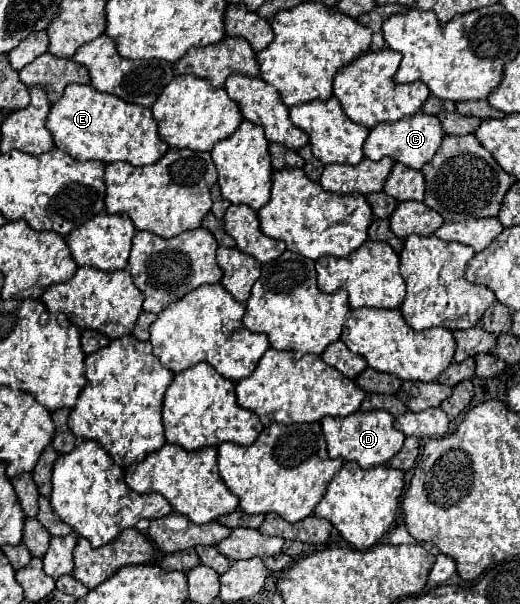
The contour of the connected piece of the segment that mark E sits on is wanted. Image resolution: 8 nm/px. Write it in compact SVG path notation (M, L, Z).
M71 84L59 102L51 106L47 128L53 134L55 146L75 160L101 160L109 162L129 162L133 166L155 164L167 150L167 142L161 140L157 132L157 122L149 108L139 104L129 104L119 96L99 92L91 86Z

